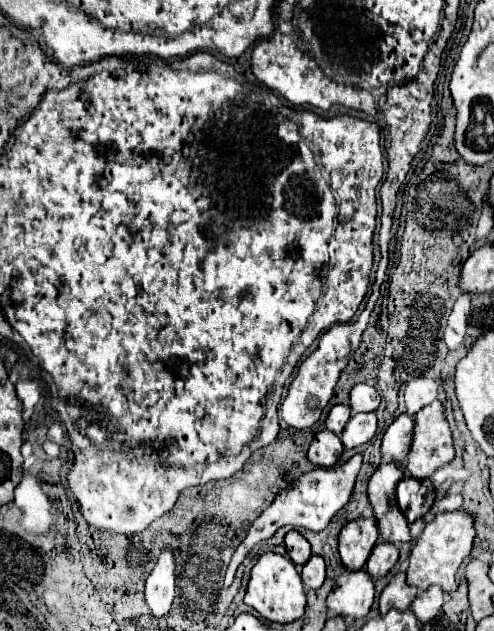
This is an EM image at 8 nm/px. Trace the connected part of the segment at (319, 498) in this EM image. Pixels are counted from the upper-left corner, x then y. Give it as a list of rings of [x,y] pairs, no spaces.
[[[354,455],[350,461],[346,461],[340,467],[326,467],[326,469],[308,471],[298,481],[294,481],[288,489],[282,489],[276,495],[274,503],[268,509],[264,509],[264,515],[256,517],[256,521],[252,523],[246,539],[236,547],[236,551],[232,555],[232,561],[226,569],[224,587],[232,585],[236,569],[244,561],[244,557],[250,553],[250,549],[258,541],[270,539],[280,527],[294,525],[294,527],[304,527],[304,529],[310,529],[310,531],[322,531],[330,523],[330,519],[348,503],[348,499],[352,495],[352,489],[354,489],[354,483],[356,483],[356,475],[360,471],[360,465],[362,465],[362,455]]]

